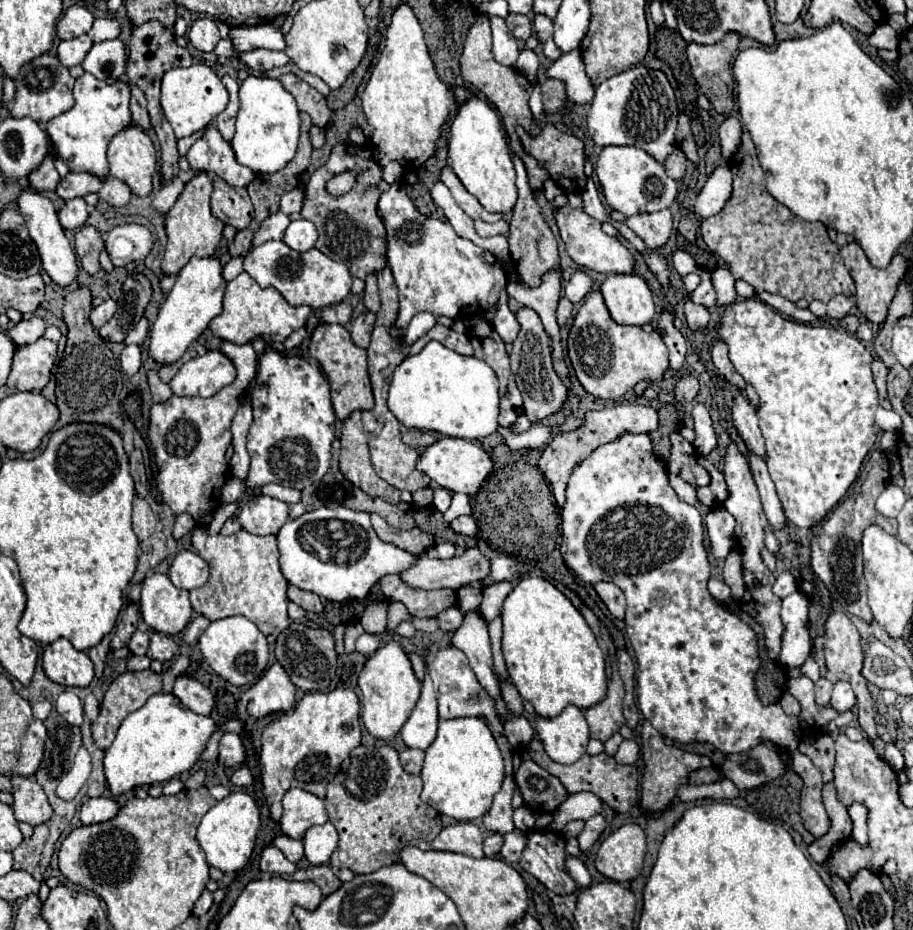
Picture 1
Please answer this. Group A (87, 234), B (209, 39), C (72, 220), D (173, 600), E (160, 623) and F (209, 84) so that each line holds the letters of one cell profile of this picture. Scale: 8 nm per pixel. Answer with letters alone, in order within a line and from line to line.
A
B
C
D E
F

